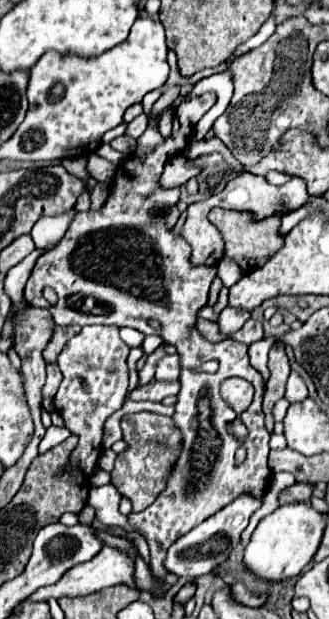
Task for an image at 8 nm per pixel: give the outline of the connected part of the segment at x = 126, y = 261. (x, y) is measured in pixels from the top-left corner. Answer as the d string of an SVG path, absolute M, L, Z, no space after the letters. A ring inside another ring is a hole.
M205 92L203 96L191 96L185 102L179 104L179 108L175 110L173 116L173 132L171 136L155 146L155 148L147 148L141 156L137 154L129 154L117 168L117 174L113 178L113 184L109 188L109 196L107 202L99 208L99 210L87 210L87 212L77 212L75 220L71 222L69 230L65 232L63 240L49 252L45 252L43 256L39 256L31 278L27 280L25 286L25 300L31 306L37 308L47 308L51 312L51 316L55 318L55 324L59 326L89 326L89 324L109 324L109 326L117 326L117 328L135 328L143 334L157 334L163 338L165 344L171 344L177 348L179 354L179 364L181 364L181 374L179 374L179 382L181 382L181 392L179 392L179 402L175 404L175 414L173 420L177 424L177 428L183 434L183 452L179 456L179 460L175 462L175 468L171 470L167 488L163 490L163 494L143 512L139 514L129 514L129 524L135 526L137 530L141 530L145 534L145 540L151 548L151 570L157 576L165 576L167 570L163 568L163 556L167 552L167 548L181 538L183 534L187 534L191 528L195 528L197 524L201 524L203 520L207 520L209 516L213 516L215 512L219 512L221 508L225 508L229 502L233 502L239 494L249 492L257 498L263 498L263 490L267 486L267 480L271 476L271 470L267 466L267 454L269 454L269 432L265 430L263 424L263 410L261 410L261 400L263 400L263 382L261 376L255 368L251 368L249 364L249 356L247 356L247 344L235 342L235 340L223 340L223 342L209 342L205 340L197 328L197 312L207 304L207 292L209 286L213 282L213 278L217 276L217 268L195 268L191 266L191 262L187 260L187 254L191 254L189 244L183 240L181 234L175 234L173 228L165 226L163 222L159 222L159 216L177 206L181 190L179 186L171 188L171 190L163 190L159 186L159 178L163 174L163 168L167 164L167 160L179 152L183 152L189 142L191 142L191 134L195 124L201 120L201 116L215 104L215 94ZM45 288L53 288L57 294L57 304L51 306L45 298L43 298L43 290ZM151 320L155 320L159 326L151 326ZM205 362L217 362L217 370L215 372L207 372L205 370ZM225 378L245 378L247 382L253 384L255 388L255 396L253 402L249 406L249 410L237 414L223 398L221 398L221 382ZM233 420L241 420L249 434L247 434L247 458L241 466L235 464L235 450L241 446L241 442L233 436L231 432L231 422Z

